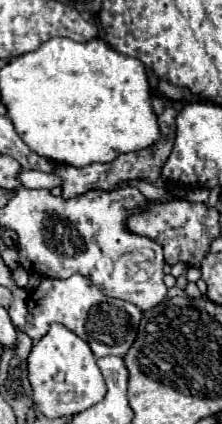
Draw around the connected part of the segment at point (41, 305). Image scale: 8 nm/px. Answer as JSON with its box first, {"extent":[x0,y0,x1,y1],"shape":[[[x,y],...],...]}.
{"extent":[24,275,142,357],"shape":[[[72,275],[70,279],[42,279],[38,289],[28,299],[24,333],[38,341],[48,333],[50,323],[56,321],[74,331],[80,339],[84,339],[96,357],[124,357],[136,339],[140,319],[142,311],[136,305],[122,299],[106,297],[90,283],[90,279],[82,275]]]}

